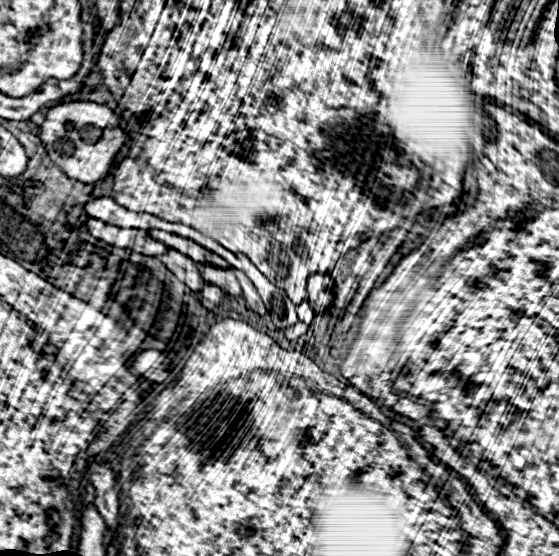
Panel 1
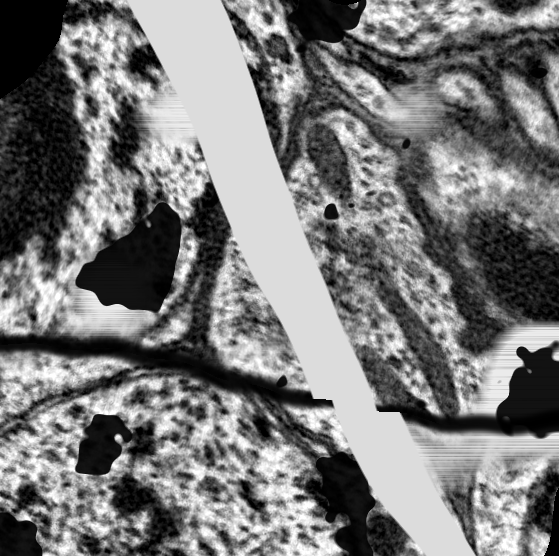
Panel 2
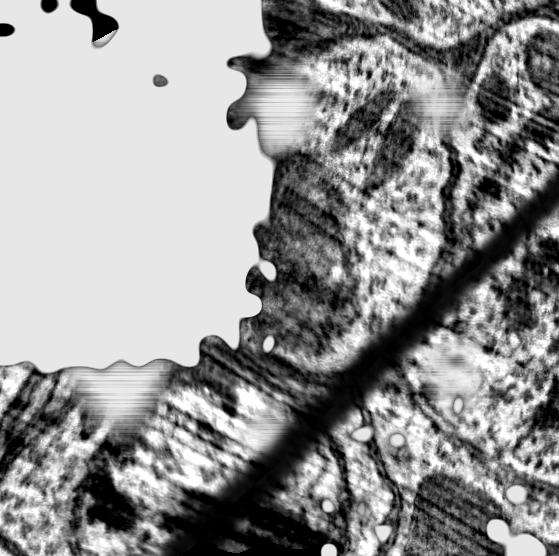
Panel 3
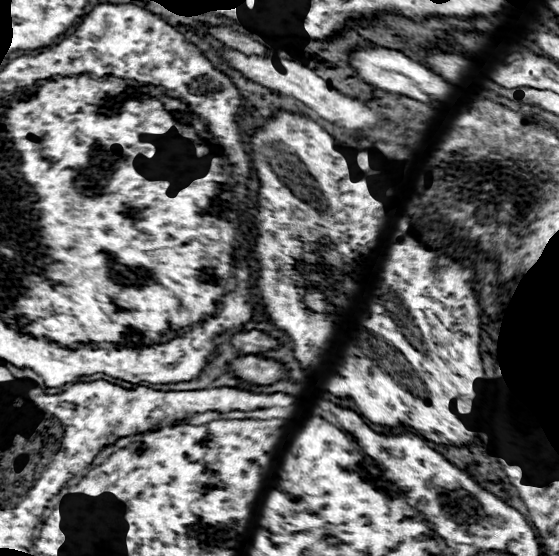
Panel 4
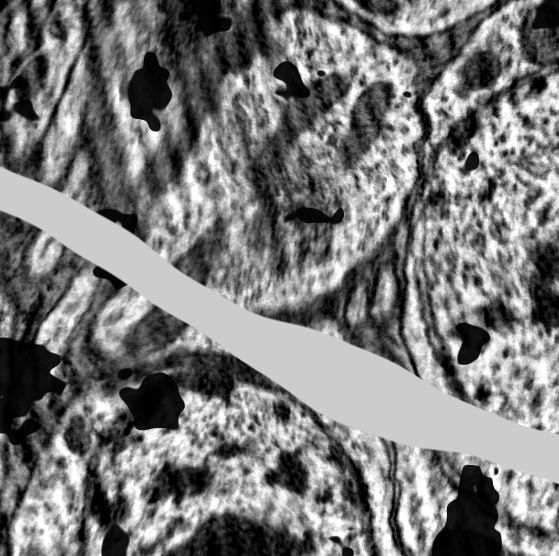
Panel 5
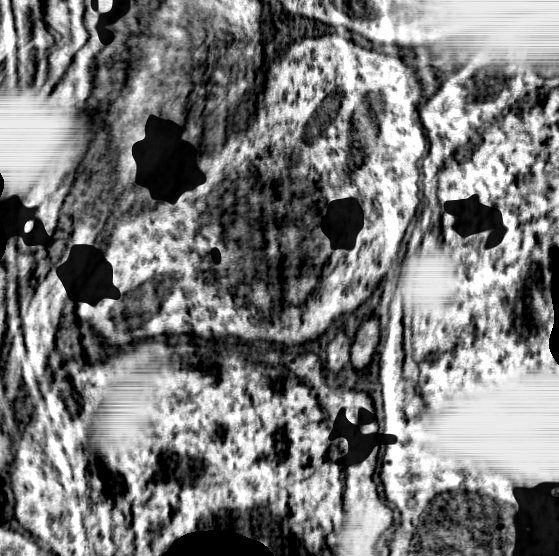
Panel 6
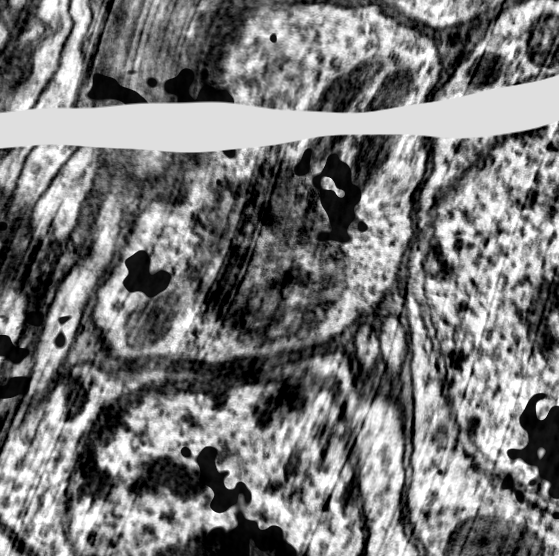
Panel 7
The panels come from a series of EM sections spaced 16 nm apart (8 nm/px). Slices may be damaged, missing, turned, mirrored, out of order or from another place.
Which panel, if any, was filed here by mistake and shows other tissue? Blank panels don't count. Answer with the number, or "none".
1

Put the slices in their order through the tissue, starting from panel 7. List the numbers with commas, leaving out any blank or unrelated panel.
7, 3, 6, 4, 5, 2

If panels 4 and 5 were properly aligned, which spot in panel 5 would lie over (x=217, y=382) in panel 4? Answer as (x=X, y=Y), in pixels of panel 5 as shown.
(x=398, y=340)

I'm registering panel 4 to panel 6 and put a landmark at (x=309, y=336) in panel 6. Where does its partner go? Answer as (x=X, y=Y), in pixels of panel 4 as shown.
(x=267, y=311)

